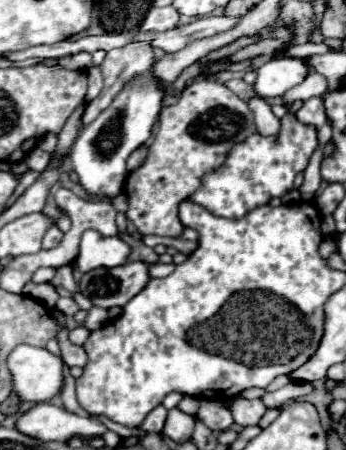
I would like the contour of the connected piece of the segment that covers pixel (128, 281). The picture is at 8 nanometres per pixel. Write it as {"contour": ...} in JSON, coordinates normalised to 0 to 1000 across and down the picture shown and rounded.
{"contour":[[[419,580],[361,584],[344,593],[280,593],[234,611],[228,642],[269,678],[321,687],[355,682],[431,624],[431,589]]]}

